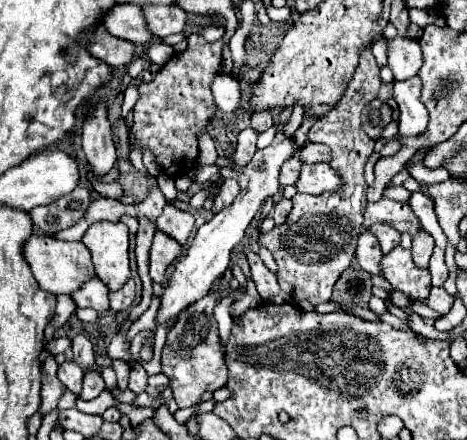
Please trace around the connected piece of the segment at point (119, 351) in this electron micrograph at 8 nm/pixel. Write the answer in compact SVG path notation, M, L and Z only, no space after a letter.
M115 334L115 338L111 340L111 344L107 346L107 354L111 356L111 358L121 358L121 360L127 360L127 362L131 362L133 360L133 356L131 356L131 352L127 350L127 342L125 342L125 334Z

